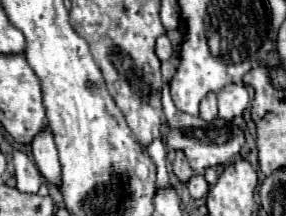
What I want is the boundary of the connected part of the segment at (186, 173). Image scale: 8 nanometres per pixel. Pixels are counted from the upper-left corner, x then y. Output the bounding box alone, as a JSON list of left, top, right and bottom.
[173,152,193,184]

